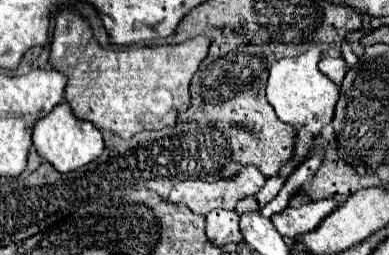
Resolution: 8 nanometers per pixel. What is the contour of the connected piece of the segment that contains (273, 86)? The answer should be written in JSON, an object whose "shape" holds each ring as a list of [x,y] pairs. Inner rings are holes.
{"shape":[[[311,47],[307,53],[303,53],[299,57],[293,57],[293,59],[281,59],[271,67],[269,81],[267,81],[267,101],[271,103],[271,107],[275,109],[275,113],[281,121],[295,127],[295,133],[297,133],[295,153],[293,153],[291,161],[287,161],[279,169],[279,173],[263,185],[263,189],[259,193],[249,195],[249,197],[239,201],[239,205],[235,207],[237,213],[245,213],[245,211],[251,211],[251,209],[261,209],[265,203],[269,203],[279,193],[279,189],[283,187],[287,177],[293,173],[293,169],[307,157],[307,153],[313,145],[313,139],[319,135],[319,131],[333,119],[333,109],[335,109],[335,103],[337,103],[339,89],[331,79],[327,79],[317,69],[319,59],[321,59],[321,47]]]}

